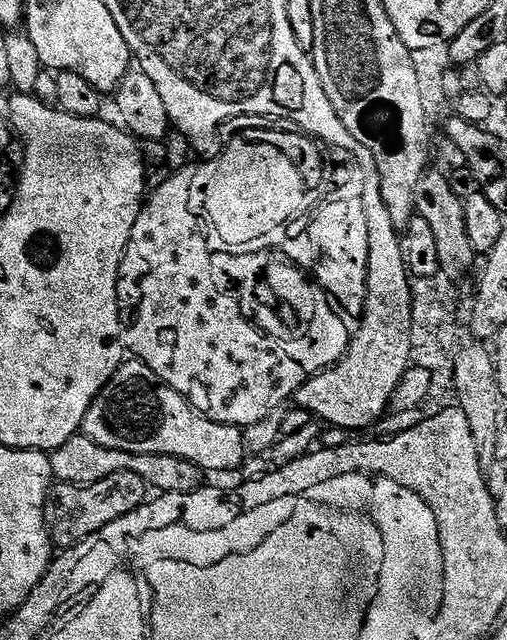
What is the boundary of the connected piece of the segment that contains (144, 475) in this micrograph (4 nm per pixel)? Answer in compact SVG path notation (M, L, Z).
M83 435L66 439L62 447L51 450L50 456L53 478L66 485L89 485L98 483L98 479L106 479L106 475L130 471L161 494L194 493L205 484L204 477L206 478L205 470L181 457L157 453L127 453L114 447L102 447L94 443L94 439Z

